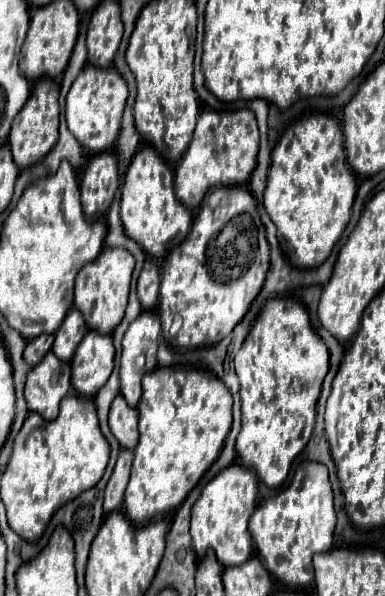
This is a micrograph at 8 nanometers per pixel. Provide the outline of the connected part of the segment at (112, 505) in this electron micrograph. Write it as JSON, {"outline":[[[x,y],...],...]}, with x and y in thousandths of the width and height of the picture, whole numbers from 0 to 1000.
{"outline":[[[314,755],[309,772],[299,779],[299,789],[288,795],[288,805],[278,812],[273,822],[273,839],[268,839],[268,852],[273,859],[294,859],[314,849],[319,842],[319,829],[335,809],[335,795],[340,795],[340,775],[345,775],[345,758],[340,755]]]}

